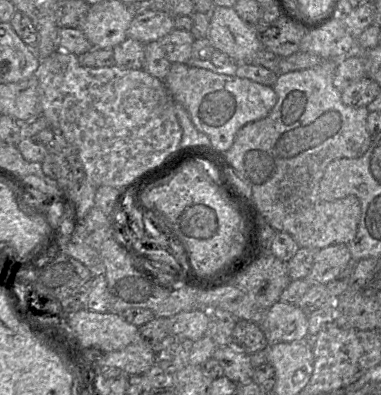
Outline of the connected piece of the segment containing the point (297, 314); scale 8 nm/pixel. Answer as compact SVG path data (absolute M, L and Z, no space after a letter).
M276 302L267 310L260 326L268 345L308 338L308 314L296 304Z

